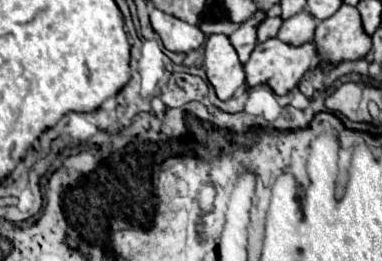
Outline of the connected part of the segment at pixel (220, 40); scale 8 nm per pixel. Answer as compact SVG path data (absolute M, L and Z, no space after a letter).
M223 34L209 36L205 44L205 62L203 62L207 82L215 88L219 100L229 100L237 90L245 86L243 64L237 58L229 38Z

